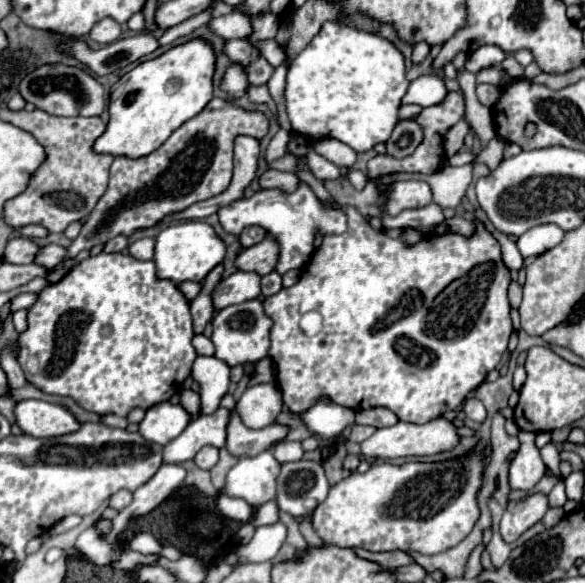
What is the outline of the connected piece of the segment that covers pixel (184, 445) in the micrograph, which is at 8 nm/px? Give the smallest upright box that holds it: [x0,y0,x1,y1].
[163,407,229,463]

